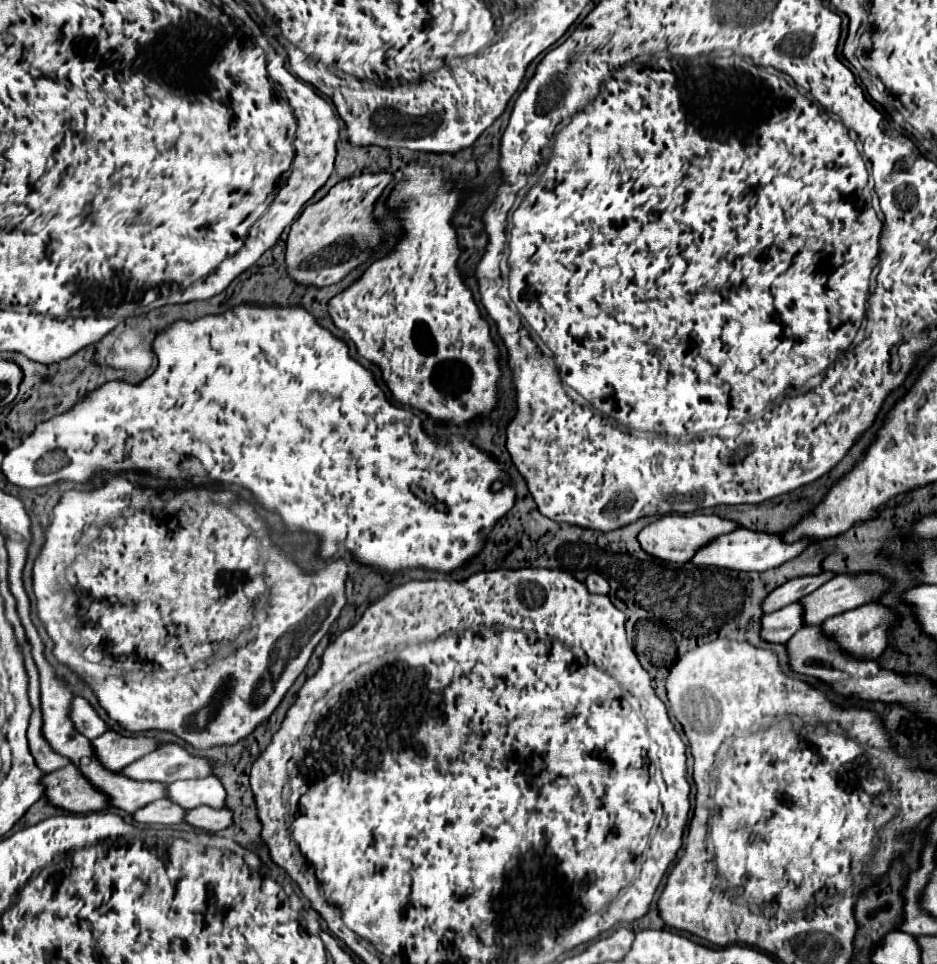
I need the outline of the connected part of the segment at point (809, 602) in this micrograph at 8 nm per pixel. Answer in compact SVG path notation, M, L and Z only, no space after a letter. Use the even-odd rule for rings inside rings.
M859 573L857 575L835 575L831 581L827 581L825 585L821 585L819 589L815 589L813 593L809 593L807 597L801 599L801 607L803 607L803 625L807 627L815 627L815 625L823 625L825 619L833 617L833 615L841 615L845 611L857 609L873 599L877 599L879 595L883 595L887 591L889 583L883 577L877 577L875 573Z

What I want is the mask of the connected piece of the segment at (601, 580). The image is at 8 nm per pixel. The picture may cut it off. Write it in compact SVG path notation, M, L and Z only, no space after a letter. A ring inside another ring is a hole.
M589 573L589 577L585 579L585 585L591 593L599 593L599 595L607 595L609 593L609 583L601 573Z

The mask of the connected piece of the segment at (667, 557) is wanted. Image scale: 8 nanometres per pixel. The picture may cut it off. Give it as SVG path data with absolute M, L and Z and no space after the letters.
M669 513L665 517L659 517L655 519L653 523L649 523L647 527L641 529L637 541L641 545L641 549L645 549L645 553L649 553L651 557L657 557L661 561L673 561L673 563L685 563L689 561L695 551L703 545L707 545L711 539L723 535L723 533L729 533L737 529L737 525L733 521L725 521L717 515L704 515L704 514L678 514Z

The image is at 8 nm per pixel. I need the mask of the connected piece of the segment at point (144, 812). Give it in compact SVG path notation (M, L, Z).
M157 799L133 813L133 821L143 825L175 825L185 817L185 809L171 803L169 799Z

